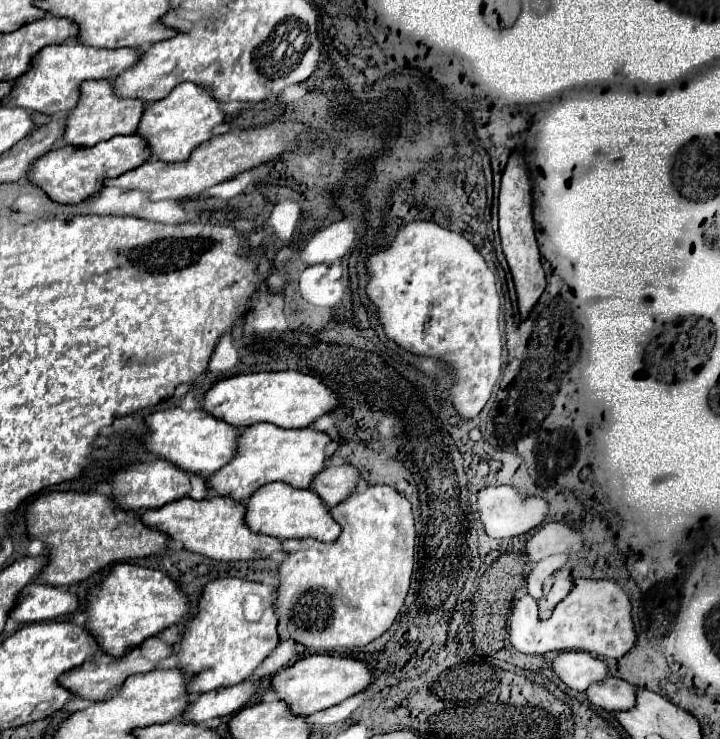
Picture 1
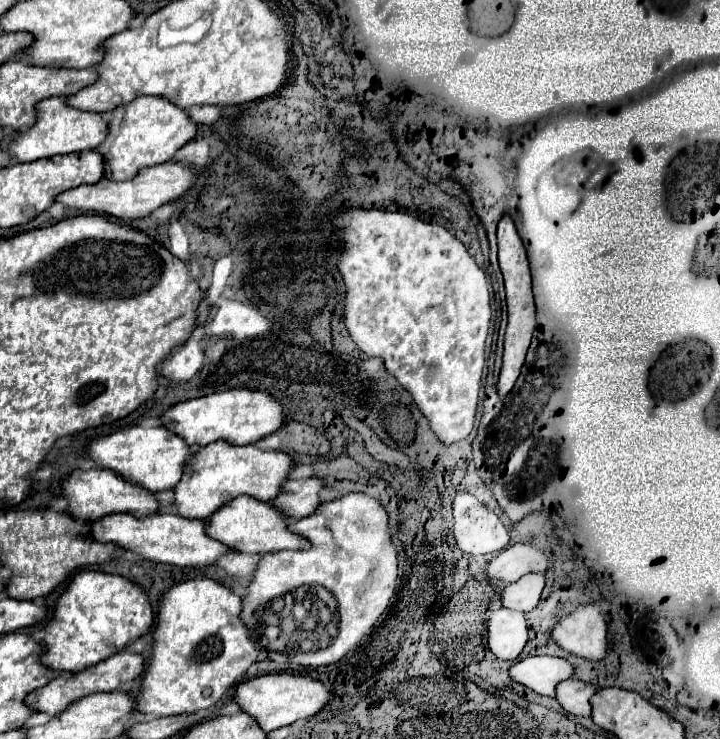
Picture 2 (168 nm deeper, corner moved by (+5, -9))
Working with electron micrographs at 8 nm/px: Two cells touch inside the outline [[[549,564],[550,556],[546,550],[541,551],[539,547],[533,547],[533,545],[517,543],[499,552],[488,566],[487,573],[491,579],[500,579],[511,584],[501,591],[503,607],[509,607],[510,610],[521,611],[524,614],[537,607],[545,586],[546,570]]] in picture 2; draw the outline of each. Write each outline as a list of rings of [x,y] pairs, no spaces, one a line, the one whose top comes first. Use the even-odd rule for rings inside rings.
[[[517,543],[499,552],[488,566],[487,573],[491,579],[500,579],[510,584],[527,574],[546,572],[549,564],[550,556],[546,550]]]
[[[534,572],[510,583],[501,591],[503,607],[526,614],[537,607],[545,582],[546,572]]]

